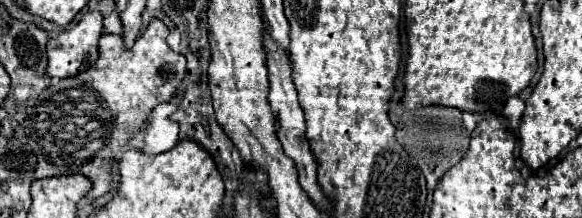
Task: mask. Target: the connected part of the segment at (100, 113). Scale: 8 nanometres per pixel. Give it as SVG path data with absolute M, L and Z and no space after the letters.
M152 20L150 26L136 38L132 50L124 48L122 36L102 36L98 44L100 56L92 68L80 72L78 76L72 76L70 80L54 80L38 96L38 102L26 110L28 116L24 124L28 146L38 160L34 168L36 178L82 174L92 182L86 198L98 198L110 192L110 168L114 164L116 154L128 144L134 134L138 134L146 126L150 110L160 102L168 102L172 98L172 92L186 76L186 58L168 48L166 36L168 28L162 20Z

